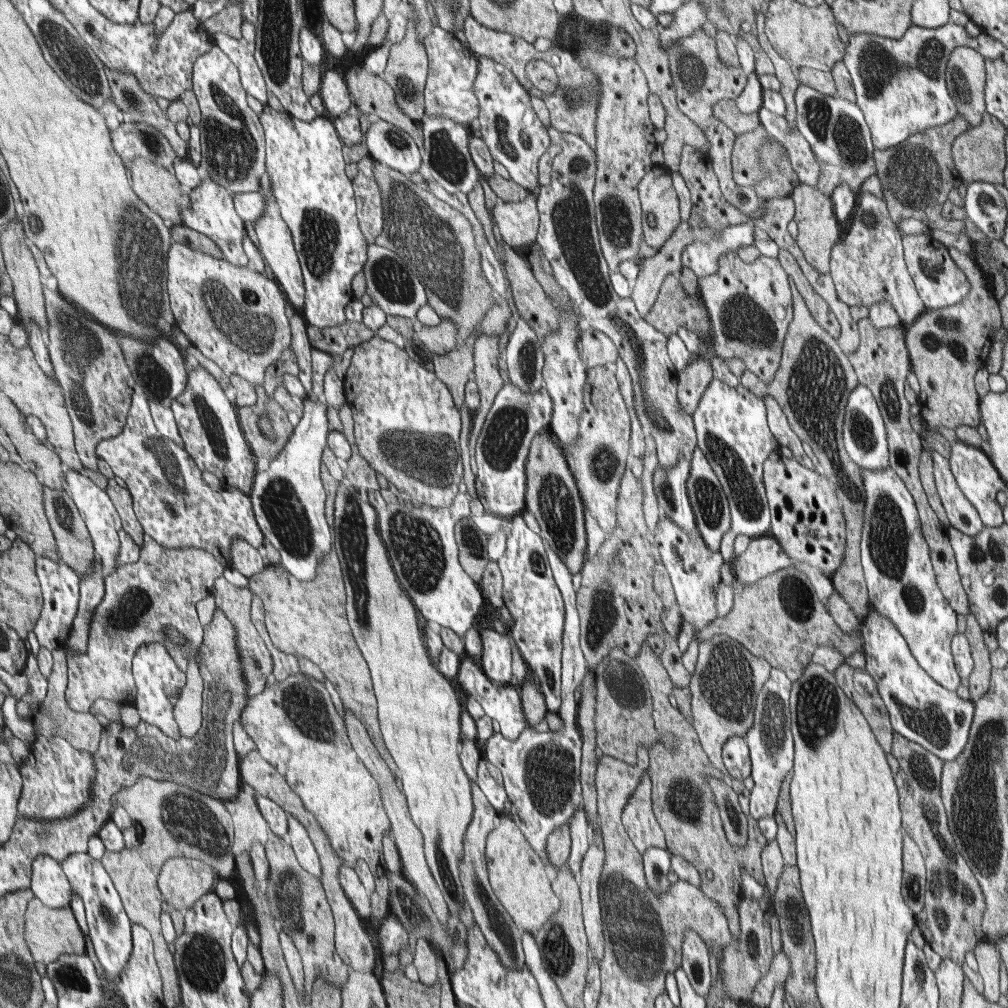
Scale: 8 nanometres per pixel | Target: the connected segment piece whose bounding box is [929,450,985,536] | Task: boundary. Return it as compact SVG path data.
M932 450L929 453L932 454L934 483L951 527L970 536L980 533L985 527L984 522L978 510L972 506L972 502L968 502L968 498L964 496L964 492L955 482L948 459L940 455L938 451Z

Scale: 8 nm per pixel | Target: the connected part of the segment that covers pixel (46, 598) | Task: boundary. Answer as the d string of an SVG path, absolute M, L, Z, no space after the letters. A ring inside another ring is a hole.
M36 557L36 574L41 584L43 608L39 620L34 625L34 633L40 646L52 650L66 645L73 621L76 619L80 600L80 577L64 561L54 561L50 557Z

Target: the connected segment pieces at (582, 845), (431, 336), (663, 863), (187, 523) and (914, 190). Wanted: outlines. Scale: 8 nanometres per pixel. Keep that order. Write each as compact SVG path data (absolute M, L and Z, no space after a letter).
M583 807L576 811L576 814L574 814L572 820L570 820L570 823L571 848L567 865L571 868L571 872L575 879L577 879L579 878L580 865L582 865L585 851L590 842L588 816L586 816L586 811L584 811Z
M416 317L413 319L412 337L439 356L451 353L459 344L458 328L452 319L441 319L437 326L429 327L422 325Z
M651 848L643 855L644 871L646 872L647 882L657 895L671 889L667 875L671 870L672 853L666 849Z
M133 393L126 426L118 436L102 440L96 449L99 460L104 460L131 491L135 513L146 537L165 547L207 550L224 561L226 568L232 566L230 549L236 537L262 550L262 530L256 526L250 496L236 487L225 488L222 492L210 489L191 455L184 448L171 444L155 427L148 400L147 395Z
M959 115L943 126L933 127L923 133L910 136L899 145L873 152L876 174L882 184L882 194L892 221L897 225L903 219L916 218L928 227L949 233L966 231L963 220L947 220L942 216L942 208L948 192L964 181L957 173L952 160L952 143L970 128L968 122Z

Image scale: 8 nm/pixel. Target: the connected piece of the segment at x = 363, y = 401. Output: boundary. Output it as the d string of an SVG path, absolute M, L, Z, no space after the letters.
M375 335L371 340L361 343L355 348L354 356L352 356L352 363L342 380L347 403L352 409L354 436L360 455L366 459L366 462L372 466L374 471L378 471L378 473L384 475L390 483L396 486L400 491L407 492L412 499L415 498L418 502L433 507L447 507L450 506L452 501L458 496L458 482L460 482L460 478L462 478L462 456L460 456L460 444L458 444L461 412L458 412L458 408L454 406L451 392L448 392L448 388L446 388L447 384L439 378L436 378L434 374L435 372L430 372L430 370L422 368L418 362L410 360L408 354L406 354L406 350L402 350L402 348L398 348L398 346L392 344L392 342L386 342L386 340L382 340L378 335Z

